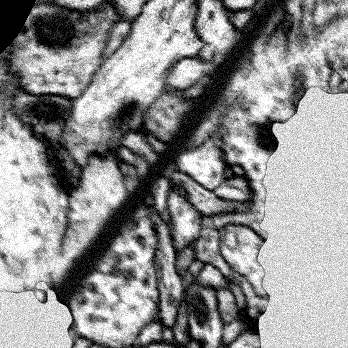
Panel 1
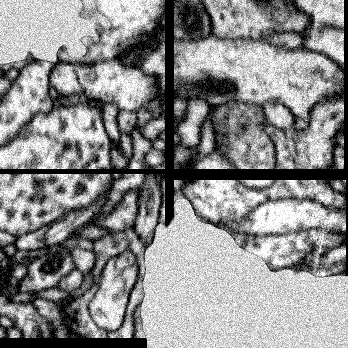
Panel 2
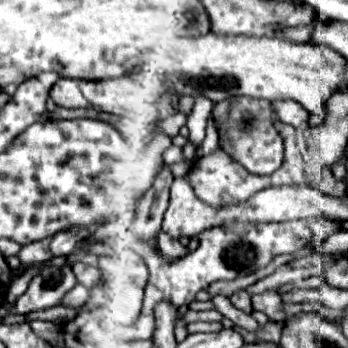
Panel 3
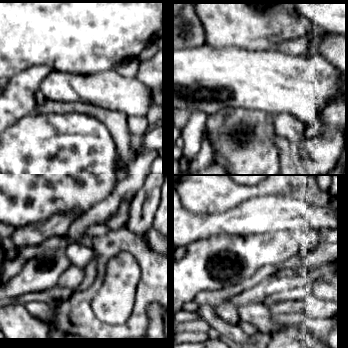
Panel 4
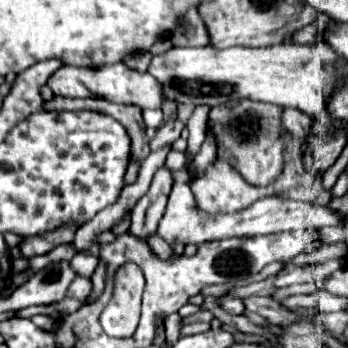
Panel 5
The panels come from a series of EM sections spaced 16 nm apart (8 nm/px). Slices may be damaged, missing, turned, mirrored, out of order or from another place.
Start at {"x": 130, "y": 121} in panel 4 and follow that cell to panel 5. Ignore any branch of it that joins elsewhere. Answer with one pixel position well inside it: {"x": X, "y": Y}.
{"x": 152, "y": 119}

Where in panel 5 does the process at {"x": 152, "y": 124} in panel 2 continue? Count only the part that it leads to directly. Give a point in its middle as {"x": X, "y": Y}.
{"x": 168, "y": 133}

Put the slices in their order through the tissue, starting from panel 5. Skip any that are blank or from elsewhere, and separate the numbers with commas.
5, 4, 3, 2, 1

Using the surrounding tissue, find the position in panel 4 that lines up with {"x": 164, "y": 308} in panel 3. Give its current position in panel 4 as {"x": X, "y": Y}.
{"x": 155, "y": 307}

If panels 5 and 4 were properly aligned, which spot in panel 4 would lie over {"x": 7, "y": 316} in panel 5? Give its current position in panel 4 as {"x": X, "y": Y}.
{"x": 3, "y": 303}

